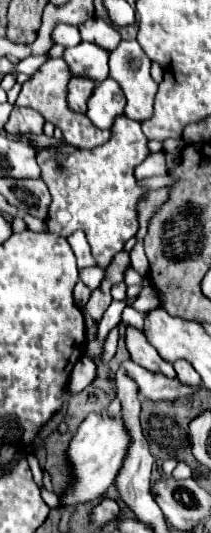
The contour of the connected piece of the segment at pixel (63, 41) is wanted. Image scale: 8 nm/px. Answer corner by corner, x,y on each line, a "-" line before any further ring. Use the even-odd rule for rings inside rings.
57,25
57,29
53,31
53,37
55,37
55,43
63,47
75,47
81,43
79,29
71,25

